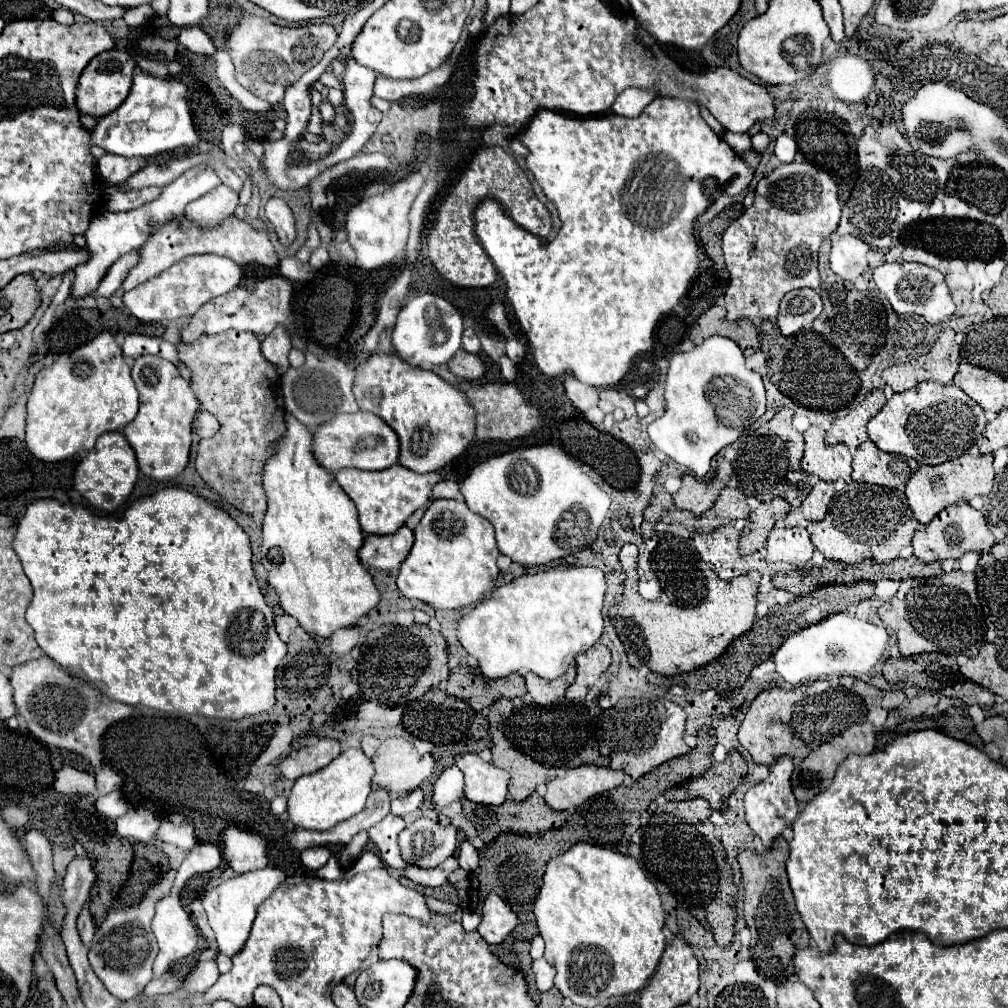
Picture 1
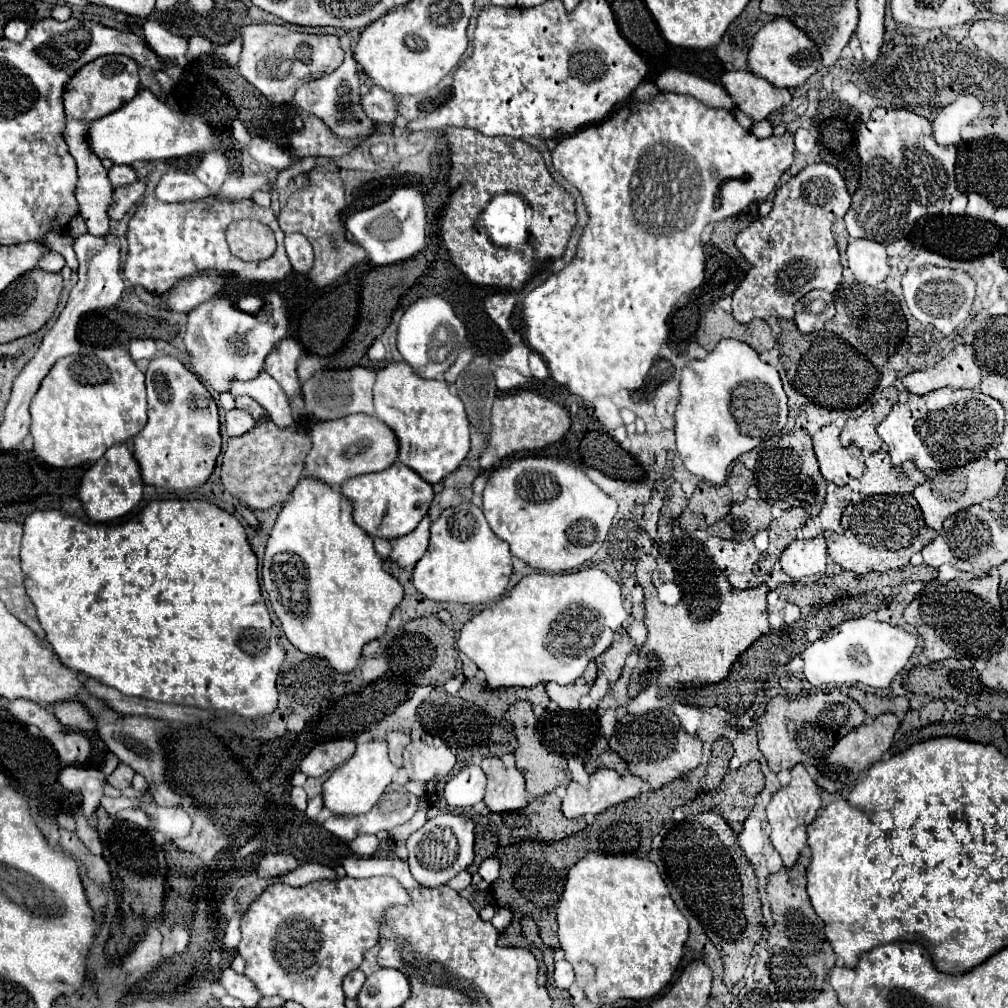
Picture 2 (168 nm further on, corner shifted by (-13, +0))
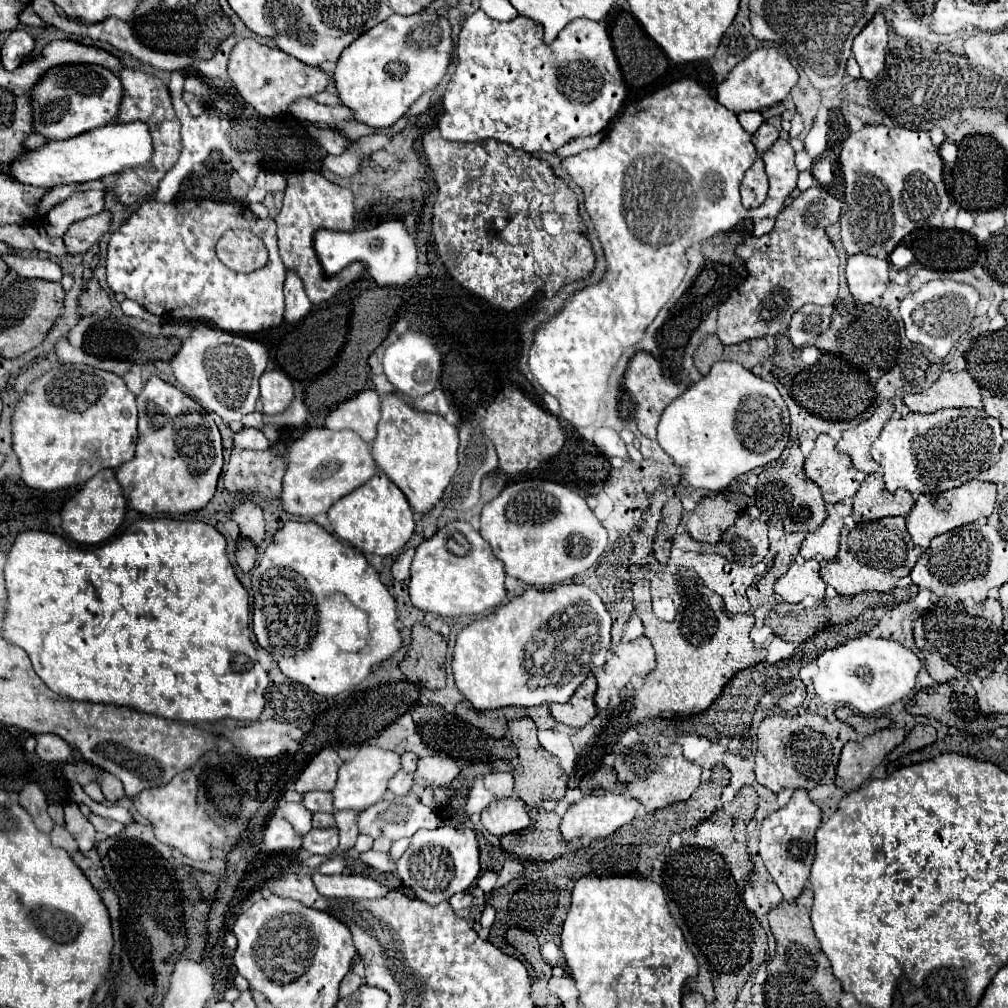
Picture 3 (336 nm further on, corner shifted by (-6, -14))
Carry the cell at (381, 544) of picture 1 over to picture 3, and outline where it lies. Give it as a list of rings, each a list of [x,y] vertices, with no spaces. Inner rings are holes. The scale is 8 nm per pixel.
[[[409,548],[409,550],[401,552],[401,554],[397,554],[397,558],[395,558],[395,562],[393,562],[393,568],[391,568],[391,572],[393,572],[393,578],[395,578],[395,580],[405,582],[405,580],[409,578],[409,568],[411,568],[413,554],[415,554],[415,550],[413,550],[413,548]]]

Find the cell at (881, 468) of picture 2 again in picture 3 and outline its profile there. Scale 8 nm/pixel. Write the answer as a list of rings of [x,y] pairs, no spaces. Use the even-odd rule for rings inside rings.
[[[869,474],[853,496],[853,520],[859,524],[885,516],[907,516],[913,504],[915,500],[907,490],[891,494],[885,490],[881,474]]]

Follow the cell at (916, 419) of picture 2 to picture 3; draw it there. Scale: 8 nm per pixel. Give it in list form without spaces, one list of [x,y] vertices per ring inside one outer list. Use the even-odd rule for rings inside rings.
[[[949,408],[949,410],[937,410],[933,414],[909,412],[903,418],[891,418],[881,430],[879,438],[873,442],[871,454],[873,454],[873,460],[883,470],[883,480],[889,492],[903,488],[915,494],[915,492],[945,492],[977,478],[979,472],[987,470],[993,464],[993,458],[999,454],[1001,446],[1003,446],[1001,424],[989,414],[985,414],[985,410]]]

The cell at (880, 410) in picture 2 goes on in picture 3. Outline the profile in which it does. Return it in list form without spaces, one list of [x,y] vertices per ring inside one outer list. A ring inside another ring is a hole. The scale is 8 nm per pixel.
[[[891,400],[881,402],[881,406],[875,410],[875,414],[867,420],[863,420],[861,424],[843,430],[841,438],[837,438],[837,450],[845,452],[851,456],[851,462],[857,470],[863,470],[865,474],[873,474],[875,470],[879,470],[877,462],[873,462],[869,448],[875,442],[875,438],[879,436],[881,428],[885,426],[885,422],[891,418],[895,410],[895,404]]]

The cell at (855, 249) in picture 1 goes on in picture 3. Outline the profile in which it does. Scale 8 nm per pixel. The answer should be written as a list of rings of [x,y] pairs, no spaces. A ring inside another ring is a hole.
[[[853,254],[847,258],[847,282],[855,300],[863,304],[871,304],[875,298],[881,298],[885,292],[889,262],[881,258],[873,258],[869,254]]]

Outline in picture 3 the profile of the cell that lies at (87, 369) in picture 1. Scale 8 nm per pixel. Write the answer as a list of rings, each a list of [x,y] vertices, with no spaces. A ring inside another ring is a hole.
[[[61,364],[41,374],[17,400],[15,412],[11,416],[11,436],[13,452],[21,464],[21,480],[29,488],[51,492],[69,486],[81,486],[99,470],[119,468],[133,458],[137,438],[135,396],[117,374],[83,364]]]

